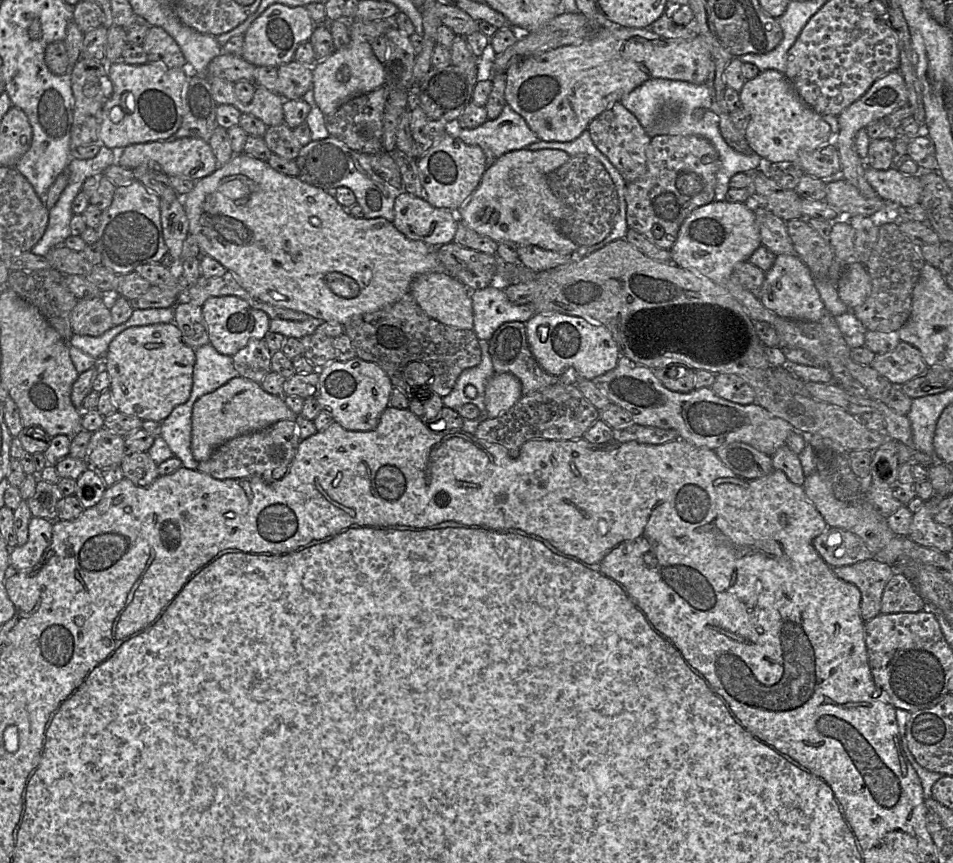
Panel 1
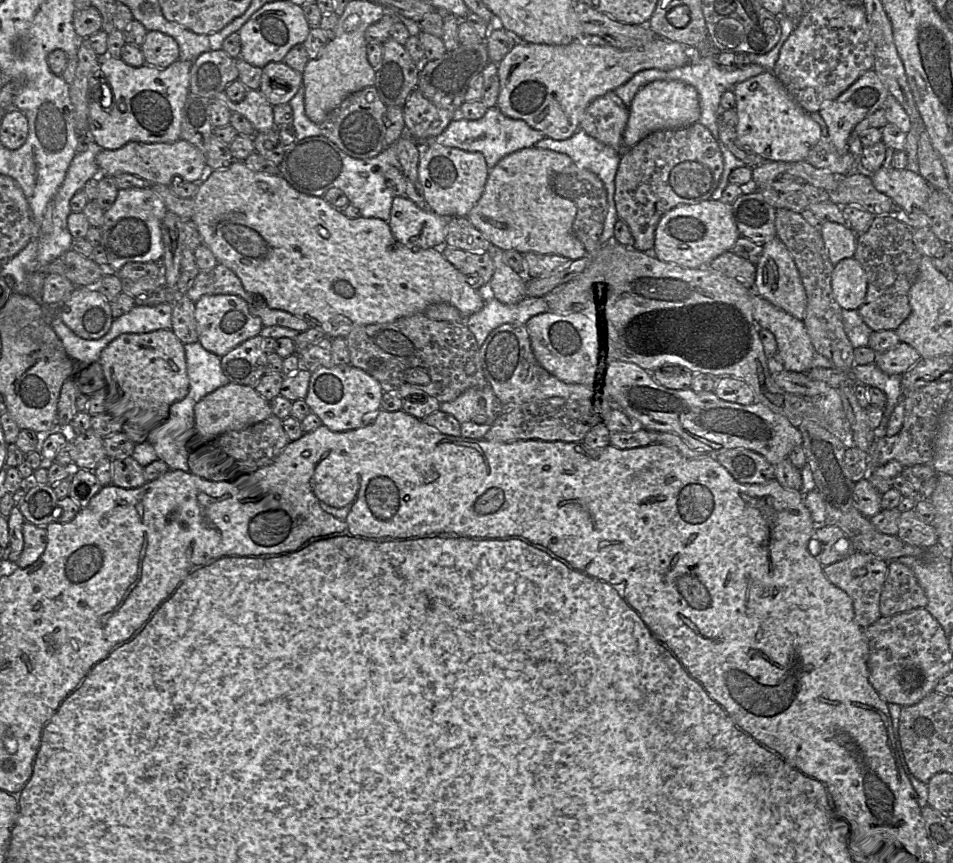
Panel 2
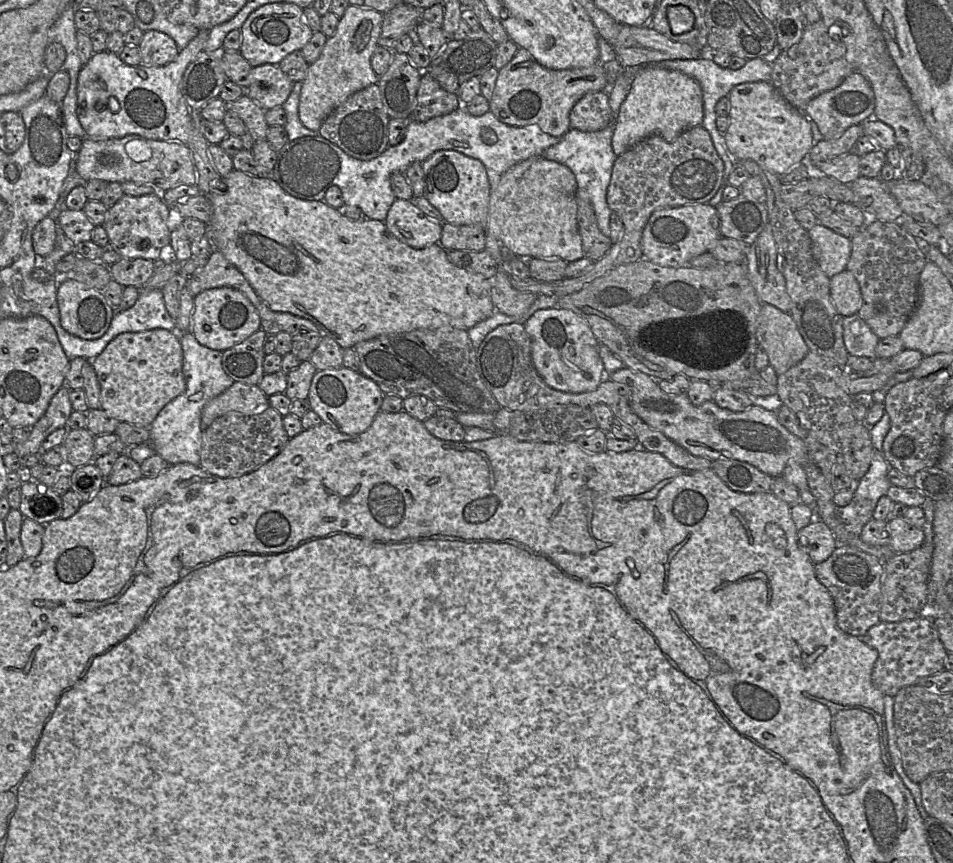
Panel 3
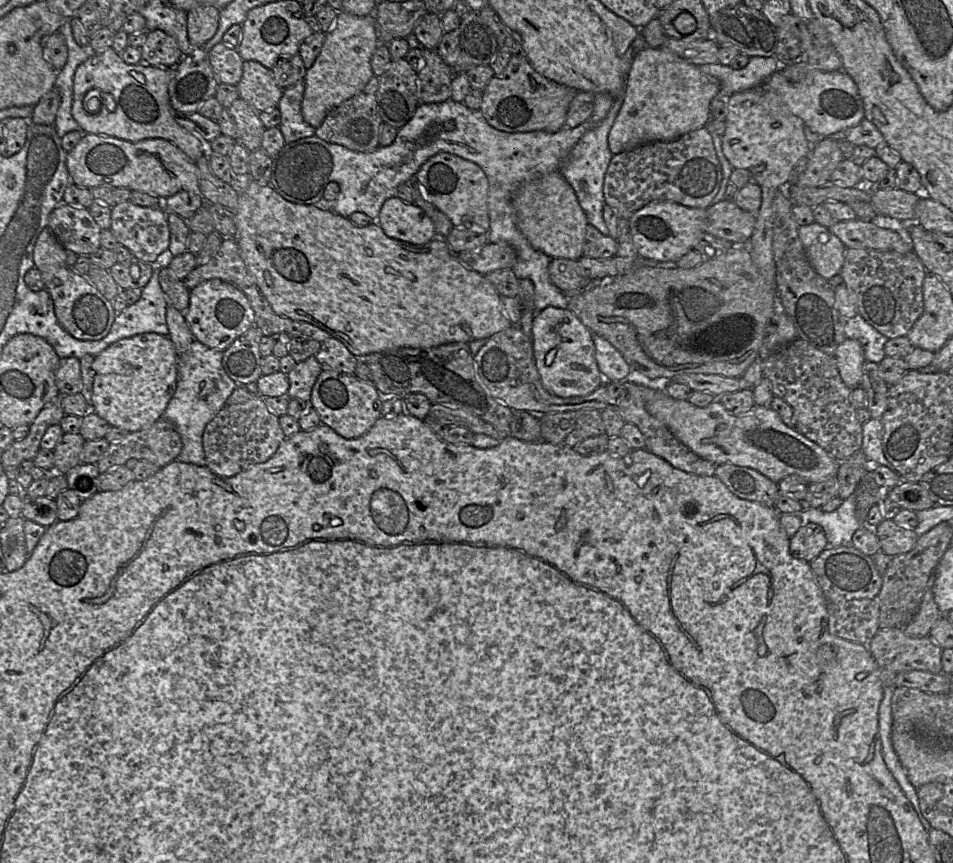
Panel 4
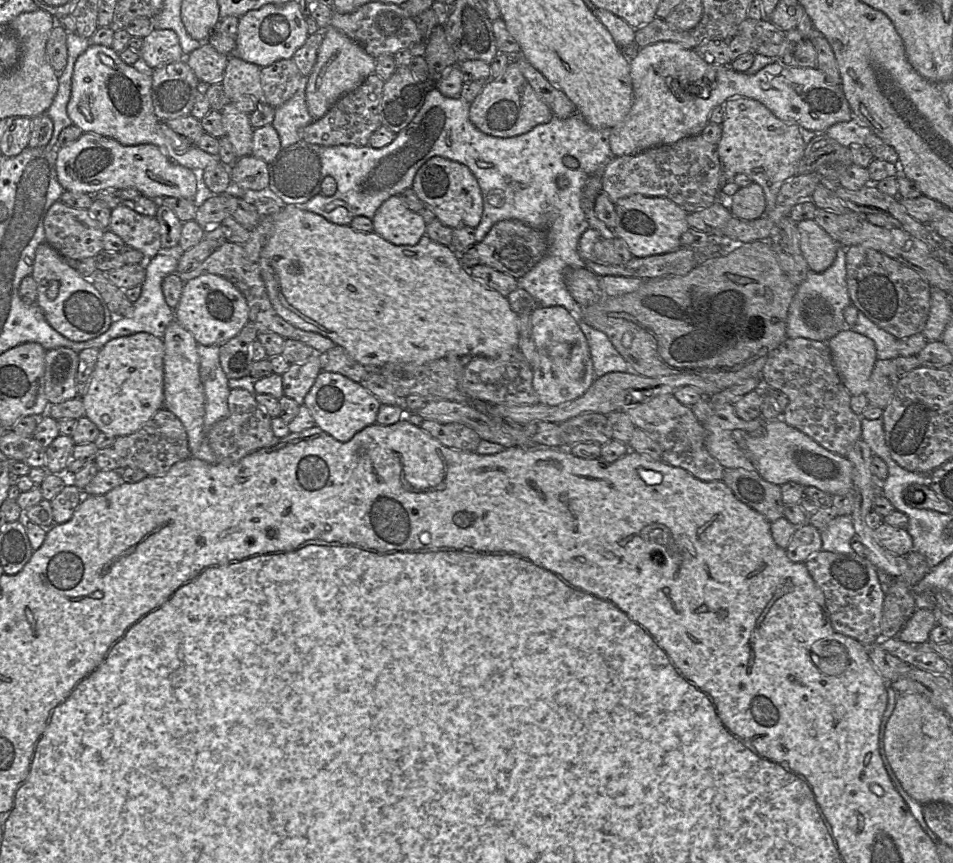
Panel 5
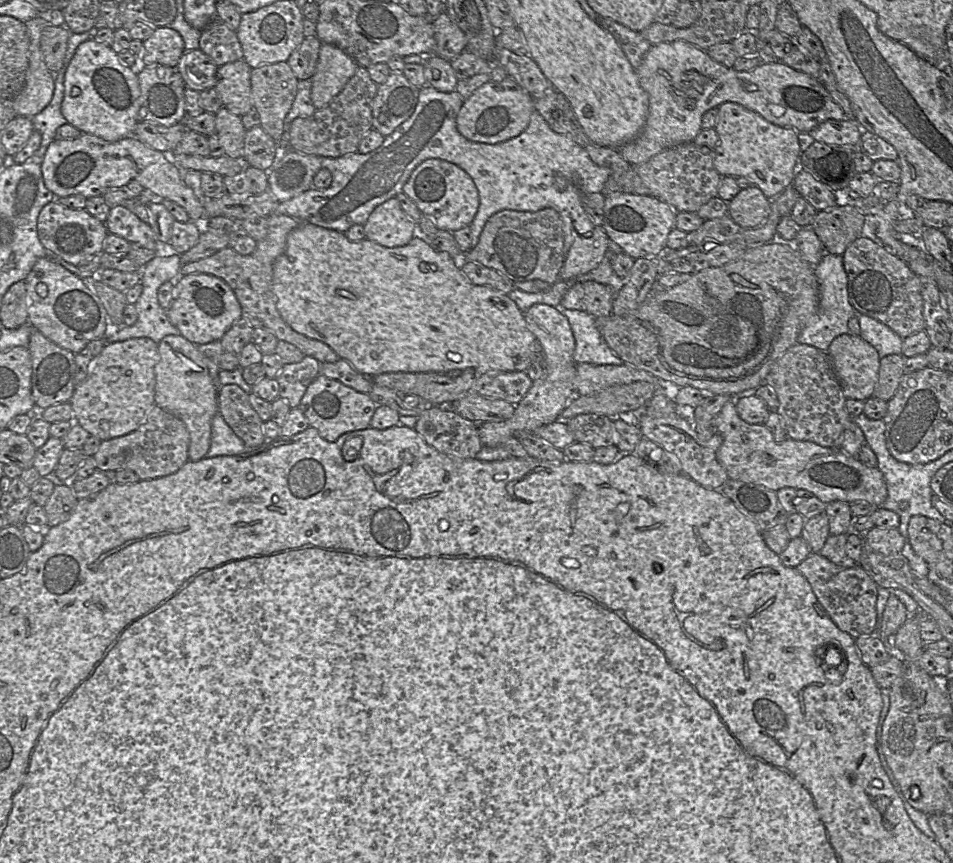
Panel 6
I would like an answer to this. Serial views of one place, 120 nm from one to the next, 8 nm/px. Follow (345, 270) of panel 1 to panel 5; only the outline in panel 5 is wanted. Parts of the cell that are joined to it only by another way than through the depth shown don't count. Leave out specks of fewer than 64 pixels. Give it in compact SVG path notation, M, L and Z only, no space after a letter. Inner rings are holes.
M282 202L255 205L261 217L265 214L273 216L273 233L261 250L259 258L260 274L273 309L278 316L293 327L329 338L362 366L380 368L386 363L398 362L424 364L449 355L496 358L506 351L518 349L519 318L512 310L507 297L474 278L461 263L460 256L450 246L439 244L427 235L424 235L416 245L394 245L375 232L358 232L349 225L331 223L318 214L299 209L296 205L285 205Z

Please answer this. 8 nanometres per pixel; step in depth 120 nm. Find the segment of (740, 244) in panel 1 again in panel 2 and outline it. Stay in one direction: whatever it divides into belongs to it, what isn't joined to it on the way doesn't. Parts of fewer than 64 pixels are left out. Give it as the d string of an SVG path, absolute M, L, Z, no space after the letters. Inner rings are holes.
M707 200L698 204L680 205L664 214L655 230L652 253L664 262L687 268L706 268L713 259L730 251L740 237L732 204ZM756 292L752 293L751 300L753 317L759 328L769 330L776 338L784 370L807 372L812 369L816 351L802 320L774 306Z

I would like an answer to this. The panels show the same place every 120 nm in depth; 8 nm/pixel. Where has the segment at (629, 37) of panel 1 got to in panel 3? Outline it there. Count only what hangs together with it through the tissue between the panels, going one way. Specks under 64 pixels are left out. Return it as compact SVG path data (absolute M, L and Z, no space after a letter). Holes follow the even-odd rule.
M519 47L513 59L499 70L490 111L507 125L537 125L543 132L562 138L571 129L573 106L588 93L605 92L607 85L601 63L585 68L551 70L541 66L528 50Z

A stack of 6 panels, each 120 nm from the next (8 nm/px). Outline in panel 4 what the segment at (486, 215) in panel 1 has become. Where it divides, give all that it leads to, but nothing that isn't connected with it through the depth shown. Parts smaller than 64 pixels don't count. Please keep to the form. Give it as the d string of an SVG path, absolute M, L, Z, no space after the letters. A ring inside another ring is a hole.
M560 171L523 184L515 192L516 224L531 246L551 258L579 260L583 256L587 217L573 187Z

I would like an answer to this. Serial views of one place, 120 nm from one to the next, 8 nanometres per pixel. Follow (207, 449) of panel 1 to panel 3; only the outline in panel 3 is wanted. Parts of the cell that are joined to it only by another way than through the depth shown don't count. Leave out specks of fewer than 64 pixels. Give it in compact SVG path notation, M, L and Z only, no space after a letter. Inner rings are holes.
M234 382L226 391L208 401L204 406L201 412L202 433L216 418L229 412L254 415L263 412L269 406L268 396L258 385Z

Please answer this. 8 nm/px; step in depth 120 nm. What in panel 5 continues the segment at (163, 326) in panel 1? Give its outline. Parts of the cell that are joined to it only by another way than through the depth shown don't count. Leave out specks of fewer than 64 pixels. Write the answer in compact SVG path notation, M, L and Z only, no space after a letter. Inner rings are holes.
M145 332L107 342L99 350L86 394L79 397L85 407L85 417L91 420L100 432L113 437L127 436L141 429L164 406L164 355L163 339Z

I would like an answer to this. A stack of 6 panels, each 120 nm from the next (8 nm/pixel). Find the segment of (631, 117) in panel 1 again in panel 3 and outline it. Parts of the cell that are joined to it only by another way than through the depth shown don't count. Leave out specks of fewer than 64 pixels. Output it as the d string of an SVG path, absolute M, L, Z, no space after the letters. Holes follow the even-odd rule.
M592 92L583 96L570 112L570 127L584 132L595 132L613 122L609 94Z

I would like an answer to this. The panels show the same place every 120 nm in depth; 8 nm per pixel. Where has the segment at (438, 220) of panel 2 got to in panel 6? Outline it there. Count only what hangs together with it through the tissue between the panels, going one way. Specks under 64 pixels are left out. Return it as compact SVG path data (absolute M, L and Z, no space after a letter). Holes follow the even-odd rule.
M396 197L376 207L364 225L366 239L388 248L407 245L417 236L418 228L419 225L406 215Z

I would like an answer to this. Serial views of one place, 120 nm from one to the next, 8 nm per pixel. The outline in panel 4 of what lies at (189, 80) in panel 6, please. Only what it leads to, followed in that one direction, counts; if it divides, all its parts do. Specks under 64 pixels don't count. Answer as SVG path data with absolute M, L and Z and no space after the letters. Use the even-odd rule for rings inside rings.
M216 44L208 53L208 60L219 84L237 85L243 74L243 59L236 48Z

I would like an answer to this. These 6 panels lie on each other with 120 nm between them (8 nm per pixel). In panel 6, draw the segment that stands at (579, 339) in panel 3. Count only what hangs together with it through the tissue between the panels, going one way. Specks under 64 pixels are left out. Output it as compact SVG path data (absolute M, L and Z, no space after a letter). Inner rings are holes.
M534 304L525 313L524 318L529 330L542 346L545 359L543 375L533 381L523 399L516 405L511 418L501 422L478 424L478 434L483 446L498 447L503 445L516 431L530 431L542 425L560 420L559 416L574 396L573 380L576 362L573 358L575 338L568 319L556 307L547 304Z

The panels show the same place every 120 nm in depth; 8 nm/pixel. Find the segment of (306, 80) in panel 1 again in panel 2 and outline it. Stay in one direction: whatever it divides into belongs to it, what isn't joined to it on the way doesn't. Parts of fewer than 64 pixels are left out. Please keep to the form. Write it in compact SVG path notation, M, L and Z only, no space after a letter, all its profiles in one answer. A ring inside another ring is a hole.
M270 62L262 68L259 91L272 106L289 103L303 84L300 73L284 62Z

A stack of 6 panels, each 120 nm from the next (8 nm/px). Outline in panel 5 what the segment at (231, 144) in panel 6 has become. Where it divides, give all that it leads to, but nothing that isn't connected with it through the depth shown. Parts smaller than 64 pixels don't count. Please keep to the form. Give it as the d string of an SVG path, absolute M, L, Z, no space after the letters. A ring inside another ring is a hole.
M231 102L220 111L226 137L231 142L238 158L251 155L254 128L249 114L240 111Z

